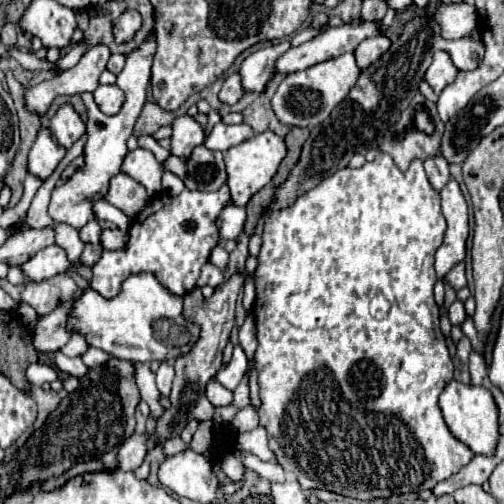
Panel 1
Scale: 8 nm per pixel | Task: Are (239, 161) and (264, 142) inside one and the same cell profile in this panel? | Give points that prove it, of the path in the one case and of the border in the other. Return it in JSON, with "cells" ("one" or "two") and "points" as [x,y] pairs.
{"cells":"one","points":[[252,150]]}

